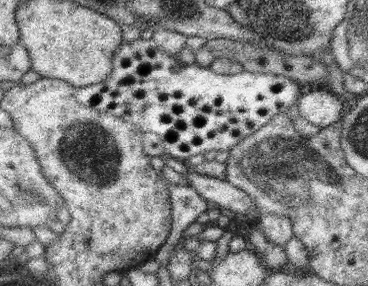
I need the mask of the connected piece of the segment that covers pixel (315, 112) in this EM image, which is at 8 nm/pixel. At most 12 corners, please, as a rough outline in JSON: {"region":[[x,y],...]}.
{"region":[[307,87],[299,101],[303,119],[323,128],[342,119],[339,96]]}

